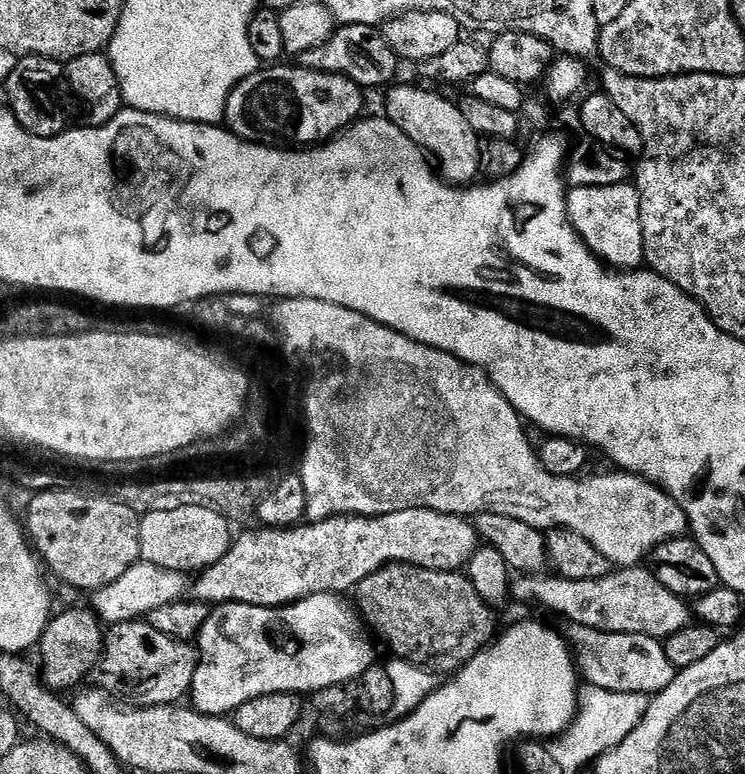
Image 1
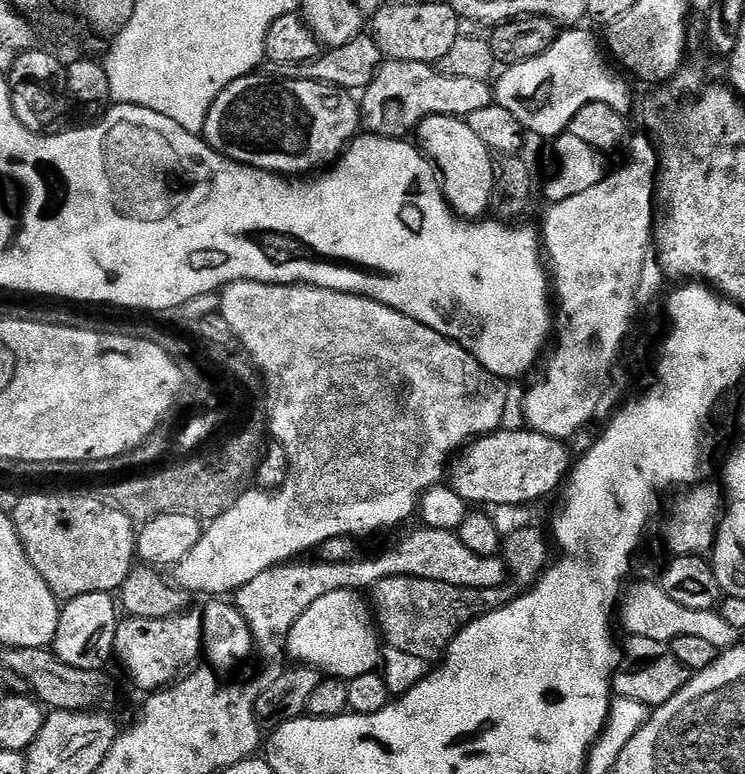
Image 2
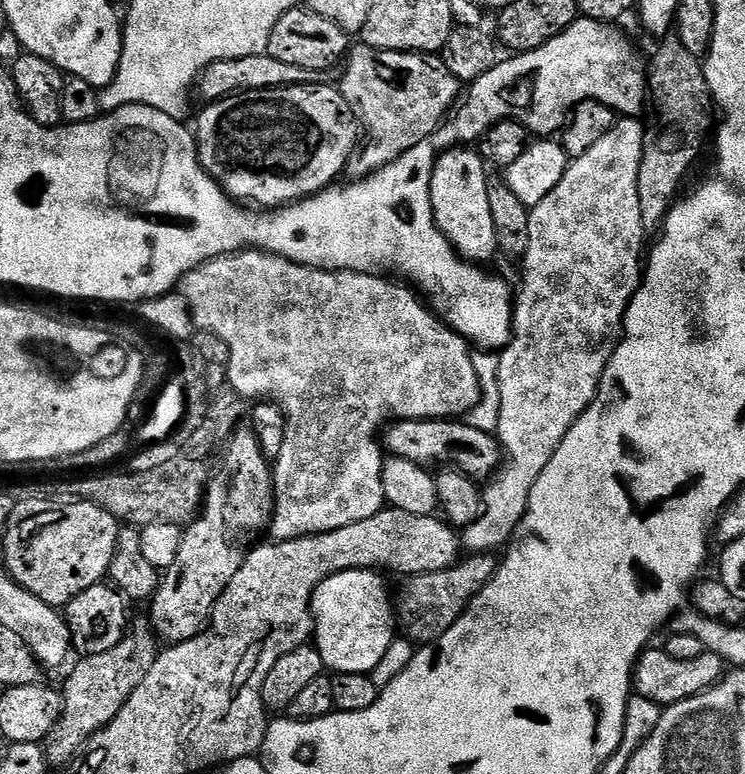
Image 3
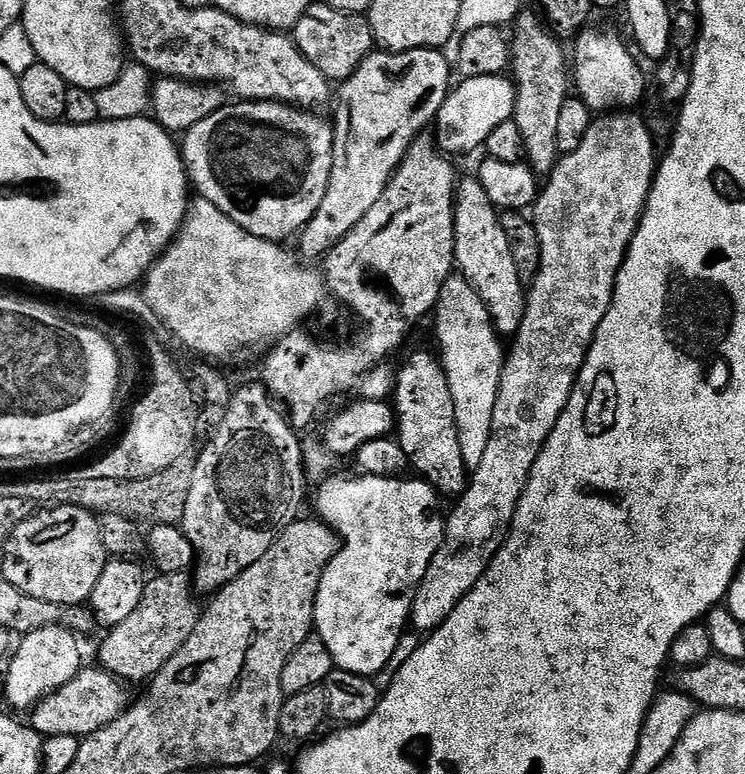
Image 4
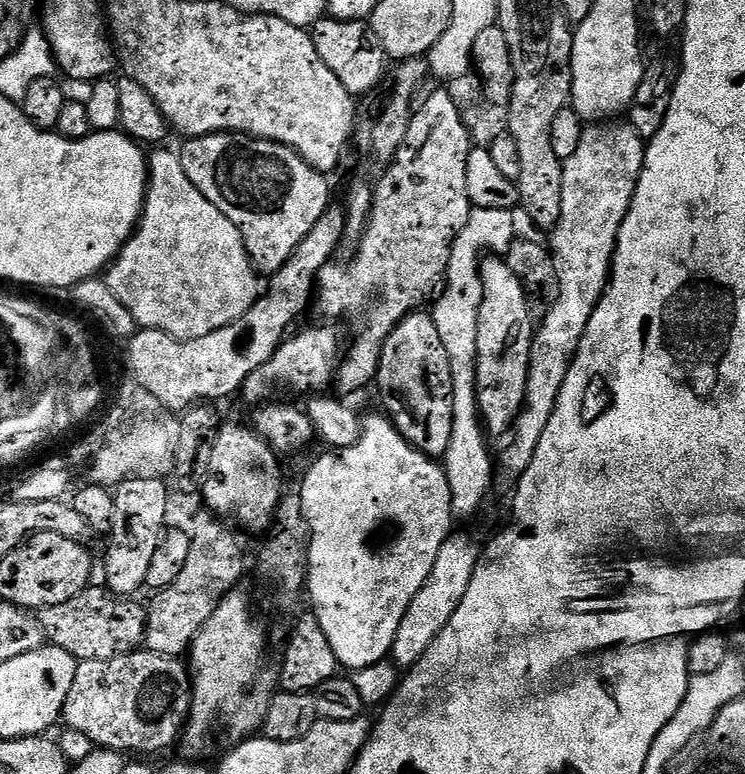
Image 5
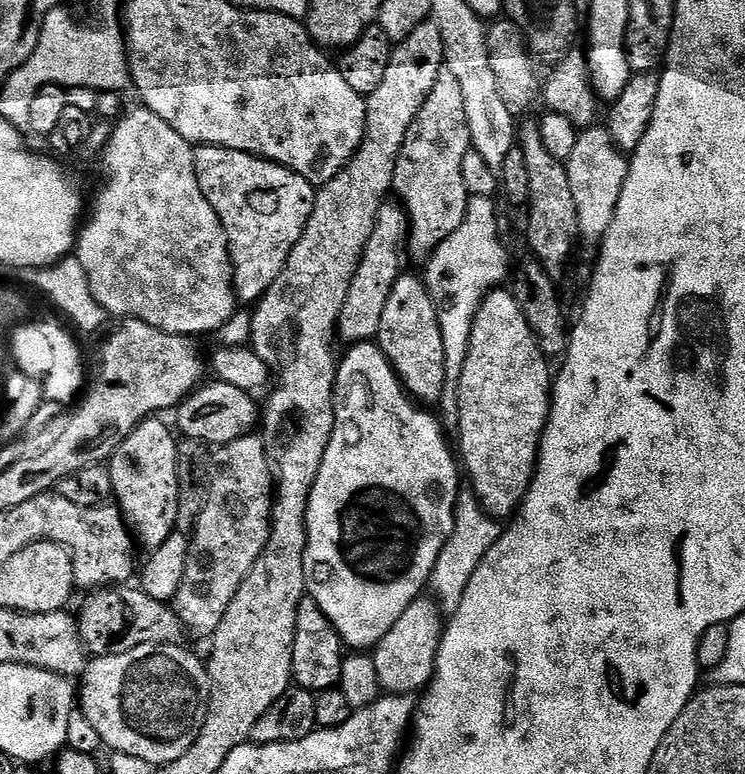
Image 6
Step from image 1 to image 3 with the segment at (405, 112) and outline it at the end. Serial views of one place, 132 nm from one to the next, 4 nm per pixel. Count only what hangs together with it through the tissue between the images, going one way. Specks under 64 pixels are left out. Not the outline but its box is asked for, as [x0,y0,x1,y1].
[432,146,498,262]

